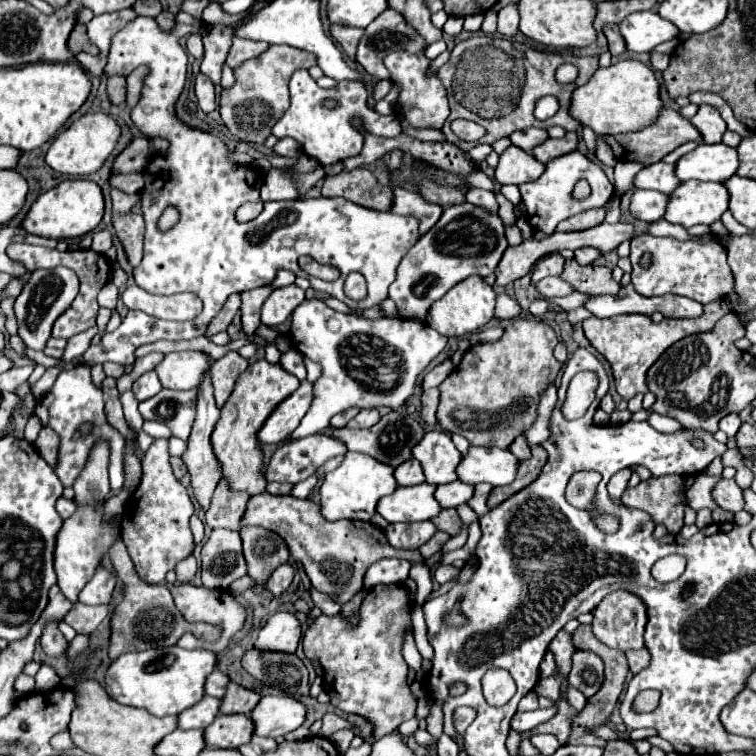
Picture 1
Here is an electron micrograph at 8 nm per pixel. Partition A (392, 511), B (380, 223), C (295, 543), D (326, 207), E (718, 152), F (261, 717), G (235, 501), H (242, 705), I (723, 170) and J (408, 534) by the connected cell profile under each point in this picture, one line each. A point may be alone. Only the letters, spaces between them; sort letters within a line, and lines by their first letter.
A
B D
C
E I
F
G
H
J

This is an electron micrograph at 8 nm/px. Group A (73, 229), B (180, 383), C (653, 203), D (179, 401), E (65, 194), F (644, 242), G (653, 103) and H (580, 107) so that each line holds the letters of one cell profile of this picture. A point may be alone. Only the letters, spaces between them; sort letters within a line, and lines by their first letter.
A E
B
C
D
F
G H

